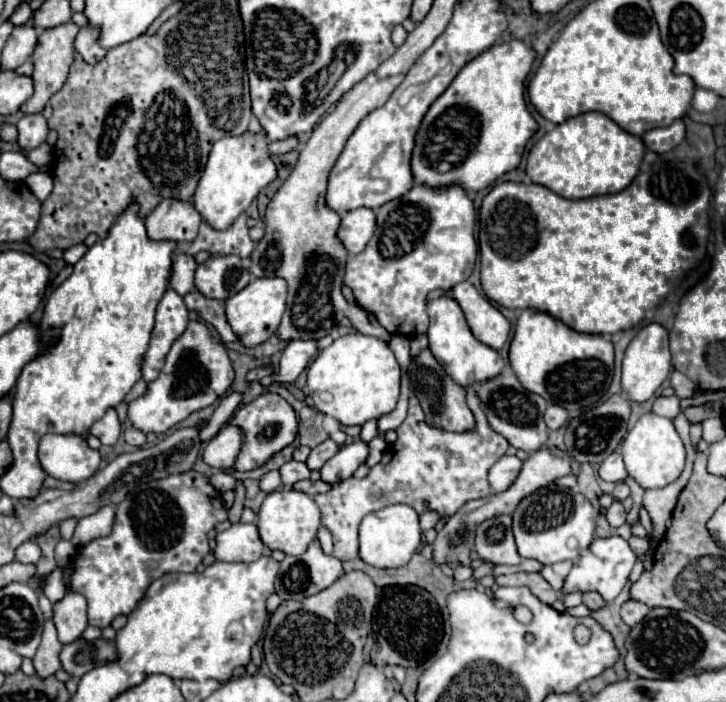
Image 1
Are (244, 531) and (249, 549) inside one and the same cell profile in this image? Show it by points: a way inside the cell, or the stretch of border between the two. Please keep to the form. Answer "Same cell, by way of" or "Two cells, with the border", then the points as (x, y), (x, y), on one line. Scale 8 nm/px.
Same cell, by way of (248, 546)

